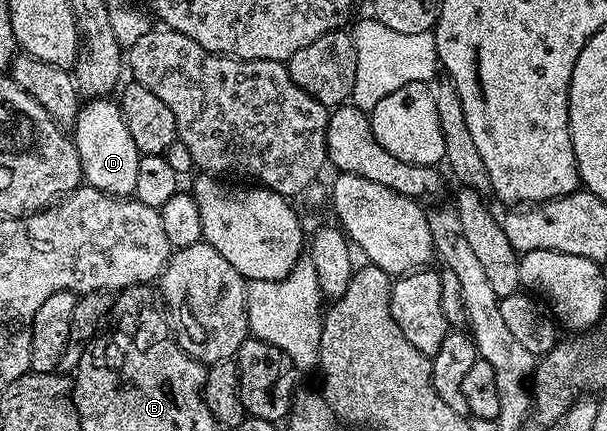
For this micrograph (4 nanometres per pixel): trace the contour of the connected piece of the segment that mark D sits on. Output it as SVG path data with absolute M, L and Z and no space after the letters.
M114 98L87 99L79 108L73 128L75 148L81 161L83 178L86 186L97 189L106 195L116 197L134 196L137 189L137 161L140 154L137 145L133 145L133 137L129 133L129 125L125 125L125 117L121 113L118 102Z

